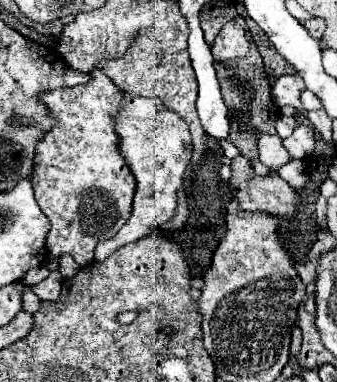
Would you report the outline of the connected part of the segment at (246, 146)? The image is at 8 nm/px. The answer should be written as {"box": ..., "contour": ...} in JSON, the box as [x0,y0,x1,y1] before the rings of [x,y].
{"box":[214,46,280,158],"contour":[[[252,46],[248,58],[230,60],[230,62],[222,62],[222,64],[216,62],[214,66],[216,66],[222,98],[232,110],[232,136],[230,136],[230,140],[240,152],[244,152],[244,156],[258,158],[258,152],[256,152],[258,140],[252,134],[252,130],[258,128],[264,134],[276,134],[274,124],[280,118],[280,108],[274,104],[274,100],[270,96],[270,80],[268,80],[268,74],[264,72],[262,56],[258,54],[256,46]]]}

